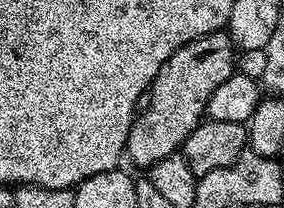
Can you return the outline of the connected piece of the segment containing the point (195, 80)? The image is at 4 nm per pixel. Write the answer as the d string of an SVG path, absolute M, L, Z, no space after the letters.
M226 29L209 32L209 36L201 36L177 48L177 52L173 52L173 56L161 64L161 72L157 72L151 81L145 105L131 123L125 151L126 161L149 168L157 164L157 160L176 153L189 132L193 132L193 128L204 121L209 96L213 96L213 92L217 92L217 88L221 88L221 84L225 84L225 80L229 80L229 76L236 73L236 70L237 51Z

